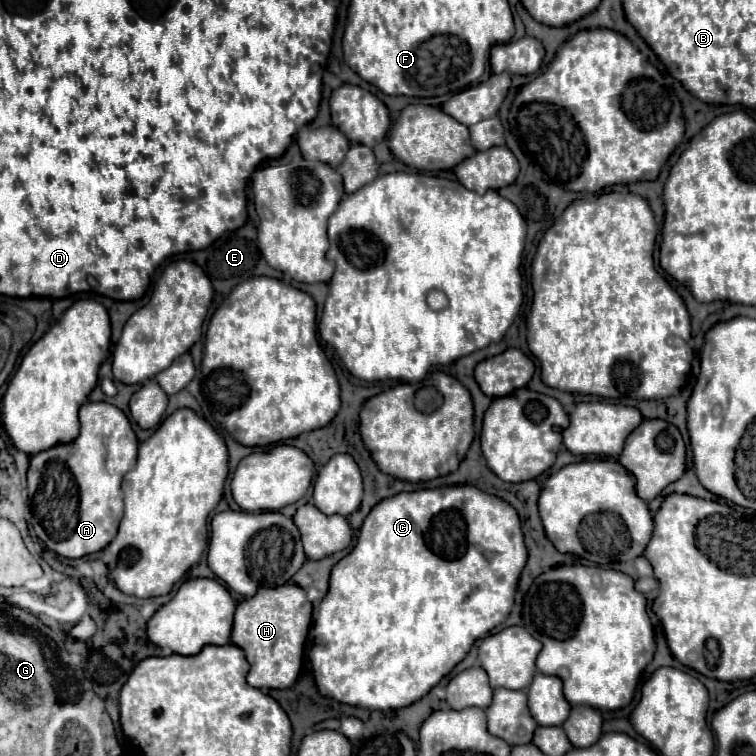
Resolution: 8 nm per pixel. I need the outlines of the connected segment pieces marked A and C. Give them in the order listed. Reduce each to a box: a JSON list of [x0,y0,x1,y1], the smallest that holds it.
[[27,401,137,559],[307,485,527,711]]

